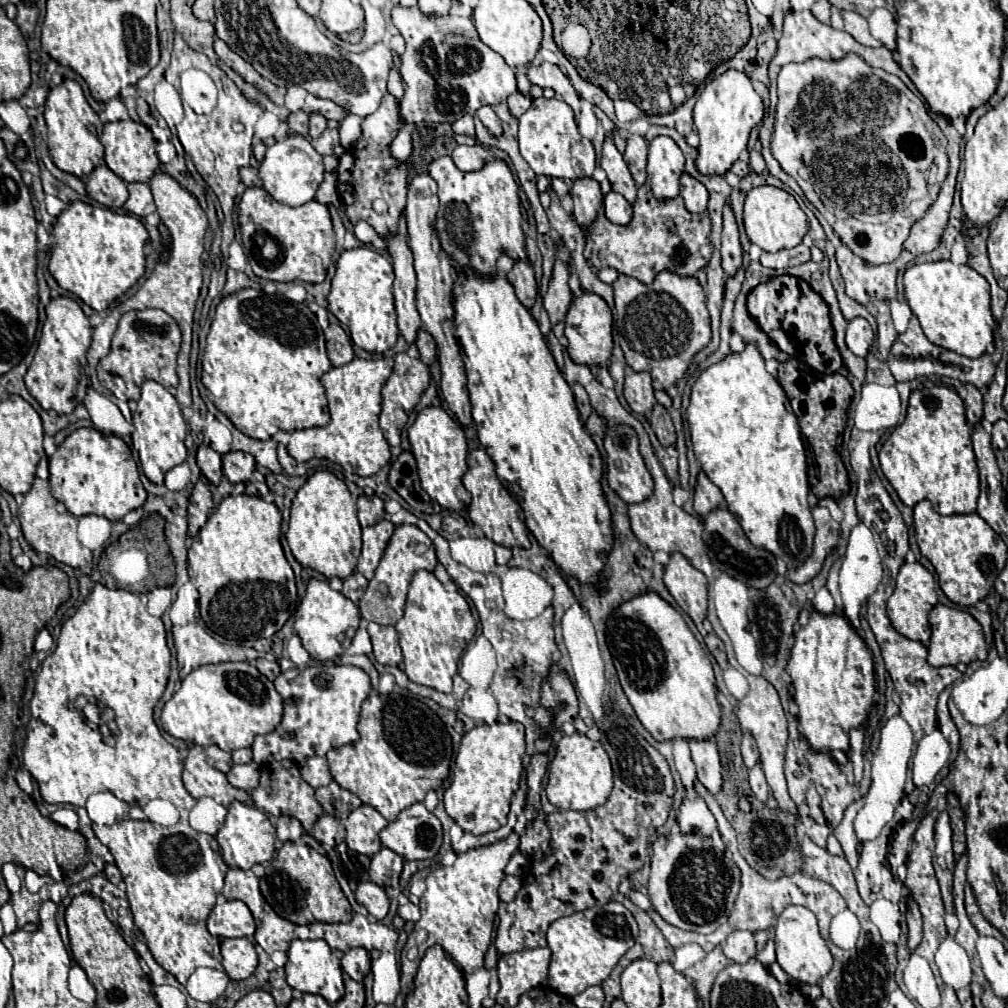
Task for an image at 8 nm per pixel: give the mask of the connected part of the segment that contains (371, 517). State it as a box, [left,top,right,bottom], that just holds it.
[357,495,385,527]

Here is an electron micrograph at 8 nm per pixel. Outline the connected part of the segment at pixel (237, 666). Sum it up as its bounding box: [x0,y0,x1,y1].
[163,663,283,751]

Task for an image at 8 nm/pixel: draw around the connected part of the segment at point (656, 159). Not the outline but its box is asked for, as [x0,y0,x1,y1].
[647,137,685,201]

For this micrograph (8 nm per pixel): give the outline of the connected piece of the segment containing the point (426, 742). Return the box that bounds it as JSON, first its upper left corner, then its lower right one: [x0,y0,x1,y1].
[327,693,453,821]

